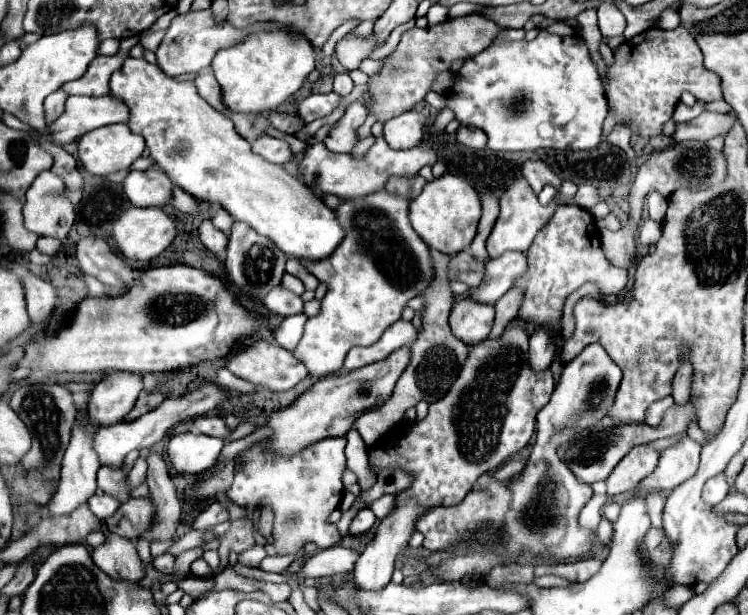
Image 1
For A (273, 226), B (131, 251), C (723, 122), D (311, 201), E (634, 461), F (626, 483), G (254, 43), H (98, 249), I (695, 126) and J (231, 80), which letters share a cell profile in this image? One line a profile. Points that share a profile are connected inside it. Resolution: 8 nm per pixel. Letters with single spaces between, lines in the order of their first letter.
A D
B
C I
E F
G J
H

